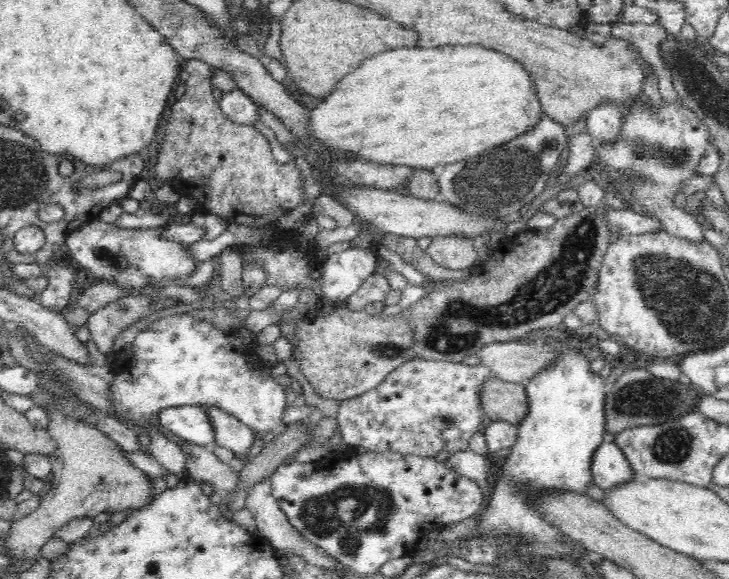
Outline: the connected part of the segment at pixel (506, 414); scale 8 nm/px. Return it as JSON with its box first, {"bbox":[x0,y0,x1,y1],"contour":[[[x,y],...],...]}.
{"bbox":[481,379,531,425],"contour":[[[491,379],[483,388],[481,396],[487,421],[519,425],[531,410],[528,392],[522,383]]]}

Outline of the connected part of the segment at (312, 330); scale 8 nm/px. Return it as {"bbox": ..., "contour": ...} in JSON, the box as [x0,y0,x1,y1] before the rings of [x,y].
{"bbox":[298,306,416,401],"contour":[[[338,306],[332,314],[328,316],[318,316],[314,322],[302,320],[298,324],[298,350],[301,354],[299,368],[312,385],[316,395],[324,399],[334,399],[342,401],[356,396],[364,395],[384,383],[387,376],[396,368],[408,363],[416,358],[412,346],[415,344],[414,327],[410,324],[410,319],[404,317],[404,313],[397,315],[386,315],[382,312],[378,316],[368,316],[366,312],[352,312],[346,306]]]}

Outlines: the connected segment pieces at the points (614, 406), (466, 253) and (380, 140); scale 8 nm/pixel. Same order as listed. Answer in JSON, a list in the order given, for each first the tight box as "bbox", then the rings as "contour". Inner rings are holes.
[{"bbox":[606,368,700,434],"contour":[[[628,368],[614,382],[613,387],[606,391],[607,432],[616,434],[636,426],[664,424],[670,420],[678,420],[688,412],[698,412],[696,400],[700,398],[700,391],[688,382],[682,386],[682,380],[664,380],[652,375],[646,369]]]},{"bbox":[425,235,477,271],"contour":[[[462,235],[432,237],[432,241],[425,251],[437,265],[453,271],[468,269],[477,259],[473,239],[464,238]]]},{"bbox":[309,45,546,170],"contour":[[[440,45],[436,48],[394,48],[390,52],[382,52],[378,56],[372,56],[364,61],[352,76],[346,76],[340,86],[336,86],[334,94],[324,98],[322,102],[309,110],[310,123],[314,137],[322,143],[322,149],[338,149],[338,151],[354,153],[360,160],[375,161],[376,164],[392,164],[394,166],[409,166],[422,169],[439,170],[441,167],[460,162],[471,156],[479,155],[489,148],[498,147],[514,139],[516,135],[524,135],[538,126],[538,122],[546,116],[542,109],[542,101],[538,97],[536,79],[526,69],[522,61],[508,57],[506,53],[500,53],[496,49],[488,49],[480,45]]]}]

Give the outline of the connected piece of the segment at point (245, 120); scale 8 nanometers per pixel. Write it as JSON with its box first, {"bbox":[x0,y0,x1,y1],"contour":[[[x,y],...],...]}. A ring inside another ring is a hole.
{"bbox":[219,88,259,126],"contour":[[[240,88],[223,92],[219,100],[219,107],[228,119],[241,125],[253,126],[253,122],[259,120],[256,102]]]}

